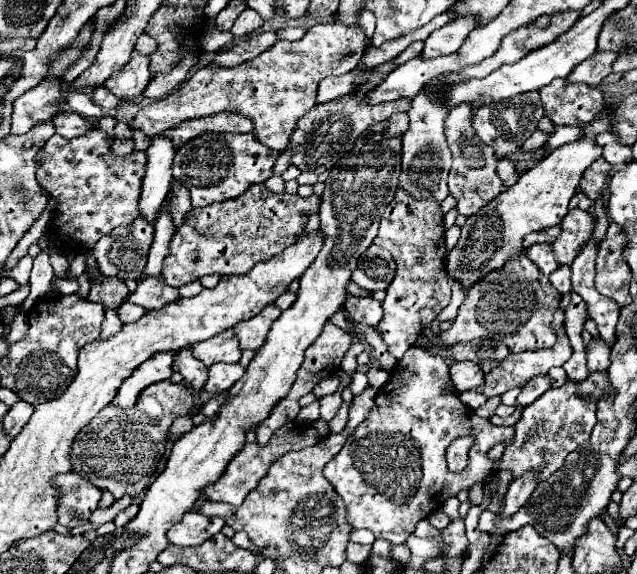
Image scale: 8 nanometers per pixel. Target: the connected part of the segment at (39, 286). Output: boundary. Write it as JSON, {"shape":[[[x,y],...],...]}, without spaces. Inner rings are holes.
{"shape":[[[40,252],[34,258],[34,268],[32,268],[32,274],[30,274],[30,294],[28,294],[28,298],[20,306],[16,306],[18,312],[32,310],[46,296],[52,278],[54,278],[54,270],[50,266],[48,254],[46,252]]]}

